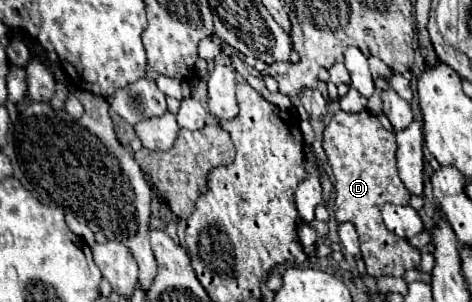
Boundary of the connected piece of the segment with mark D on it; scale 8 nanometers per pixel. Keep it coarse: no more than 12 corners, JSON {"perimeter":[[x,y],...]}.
{"perimeter":[[368,111],[324,129],[336,221],[356,227],[368,275],[402,277],[420,251],[388,231],[412,197],[394,133]]}

